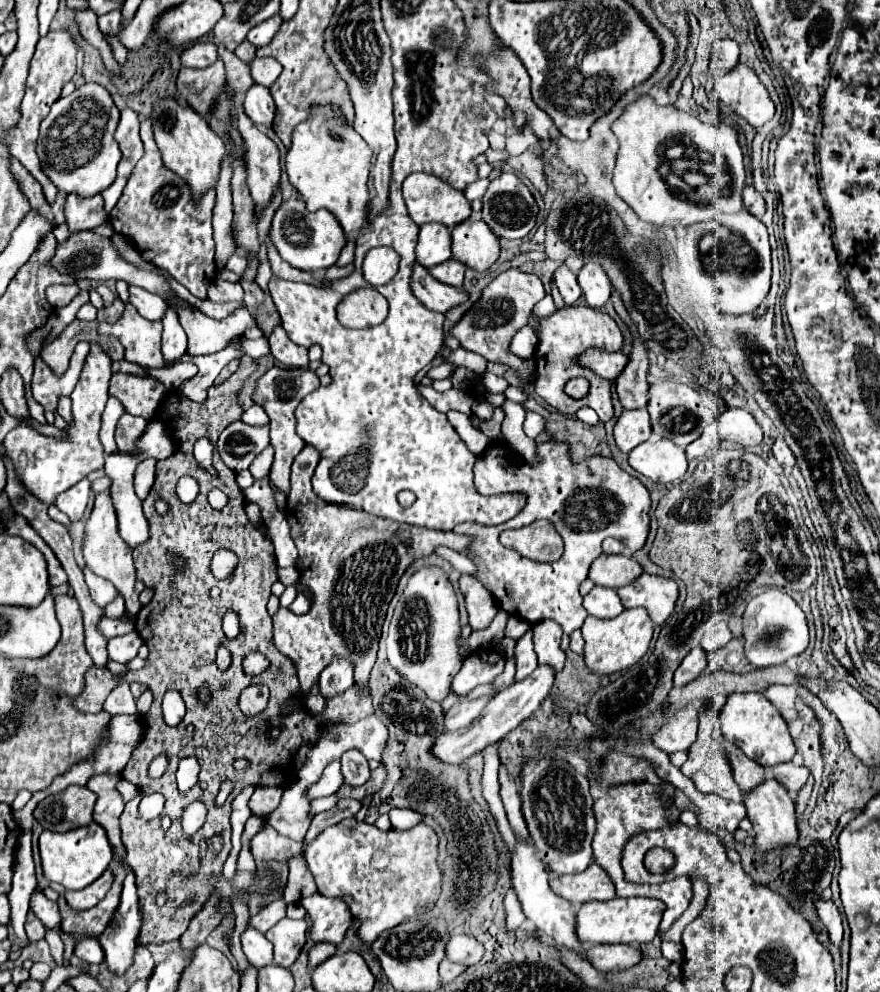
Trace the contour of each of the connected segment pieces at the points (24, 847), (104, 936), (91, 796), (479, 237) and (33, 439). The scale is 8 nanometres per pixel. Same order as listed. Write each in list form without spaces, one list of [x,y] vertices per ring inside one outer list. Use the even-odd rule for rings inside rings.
[[[24,830],[18,848],[16,848],[16,866],[14,866],[14,882],[12,890],[8,894],[10,900],[10,926],[20,942],[26,942],[24,922],[28,916],[28,900],[32,890],[36,888],[36,876],[34,876],[34,860],[32,860],[32,842],[30,842],[30,830]]]
[[[128,872],[124,878],[120,904],[106,930],[98,936],[98,942],[106,956],[108,970],[114,976],[124,976],[126,970],[134,964],[138,926],[140,926],[140,914],[138,914],[134,872]]]
[[[68,786],[64,792],[44,798],[36,810],[34,818],[52,832],[68,832],[78,826],[92,822],[96,794],[86,786]]]
[[[464,220],[452,228],[452,258],[466,266],[484,272],[500,254],[498,238],[490,232],[484,220]]]
[[[92,344],[90,354],[86,356],[82,376],[78,386],[72,392],[72,420],[64,430],[66,438],[48,438],[30,428],[28,424],[20,424],[10,430],[2,442],[6,458],[14,464],[16,476],[20,484],[42,504],[52,506],[58,494],[70,490],[74,484],[84,480],[90,472],[100,470],[104,462],[104,448],[98,440],[100,432],[100,414],[104,412],[108,400],[108,382],[110,382],[110,356],[102,352],[100,346]]]

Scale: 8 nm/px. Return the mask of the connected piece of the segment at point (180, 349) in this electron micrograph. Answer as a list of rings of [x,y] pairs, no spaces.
[[[168,308],[164,318],[164,334],[162,334],[162,354],[166,362],[174,362],[178,356],[186,352],[186,332],[180,328],[178,314],[174,308]]]

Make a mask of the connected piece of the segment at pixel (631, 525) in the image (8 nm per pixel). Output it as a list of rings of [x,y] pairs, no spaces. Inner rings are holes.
[[[500,438],[492,440],[490,446],[482,454],[476,456],[476,464],[473,468],[474,486],[478,492],[526,492],[528,494],[526,508],[512,520],[506,520],[502,526],[478,526],[474,522],[464,522],[464,524],[458,524],[454,528],[454,532],[472,538],[470,546],[466,546],[466,550],[462,550],[462,554],[466,554],[474,562],[474,566],[476,566],[474,578],[480,580],[484,584],[484,588],[496,598],[498,608],[506,610],[512,616],[520,616],[520,618],[528,620],[530,624],[540,622],[544,618],[556,620],[562,626],[564,634],[570,634],[572,630],[580,628],[584,618],[588,616],[588,612],[582,606],[582,596],[578,592],[578,586],[586,580],[586,574],[588,574],[588,568],[592,562],[603,553],[604,538],[616,538],[616,540],[624,542],[630,552],[636,552],[644,546],[648,530],[650,530],[650,518],[648,518],[650,494],[648,494],[646,486],[632,474],[624,472],[612,456],[594,454],[582,462],[572,462],[572,452],[566,442],[554,442],[554,440],[540,442],[536,446],[536,458],[540,458],[540,462],[536,462],[536,464],[528,464],[526,460],[522,460],[518,464],[518,462],[512,462],[514,458],[508,458],[508,456],[512,456],[512,454],[510,454],[510,448],[506,446],[506,442]],[[536,520],[550,520],[554,524],[554,528],[560,528],[560,536],[564,540],[566,552],[558,562],[548,564],[548,562],[526,560],[518,552],[500,544],[498,536],[502,530],[522,528]]]

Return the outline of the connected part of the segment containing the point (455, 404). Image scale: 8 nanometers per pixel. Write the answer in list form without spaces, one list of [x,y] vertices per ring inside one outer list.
[[[418,384],[418,392],[438,410],[438,412],[448,412],[448,410],[460,410],[464,414],[470,414],[472,410],[472,402],[474,402],[474,396],[472,394],[466,394],[464,390],[448,390],[448,392],[436,392],[432,386],[424,386],[424,384]]]

